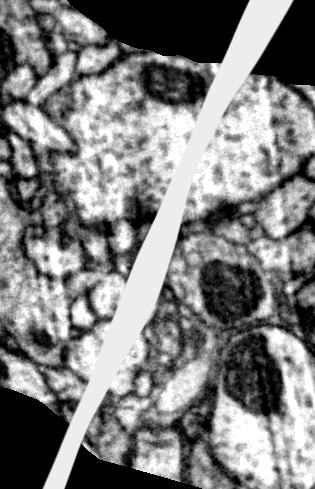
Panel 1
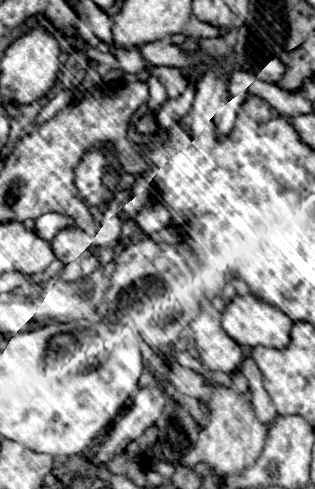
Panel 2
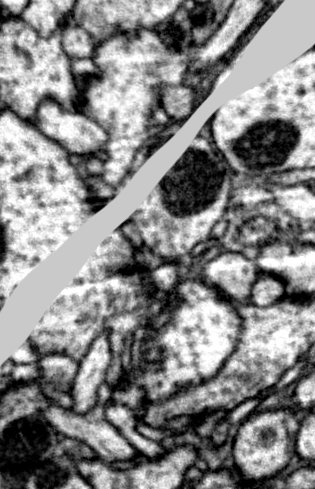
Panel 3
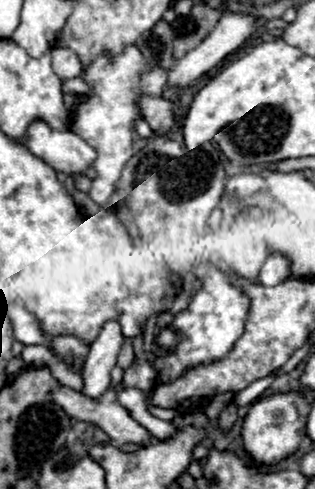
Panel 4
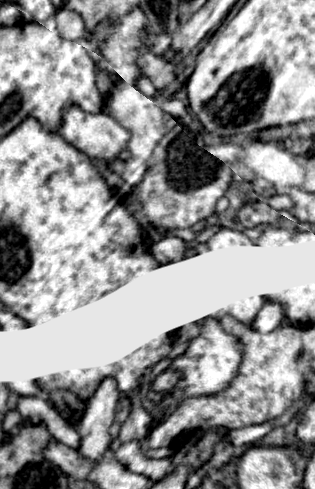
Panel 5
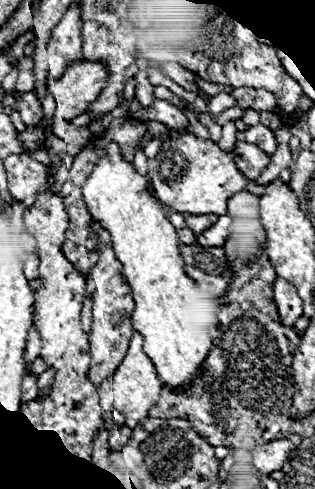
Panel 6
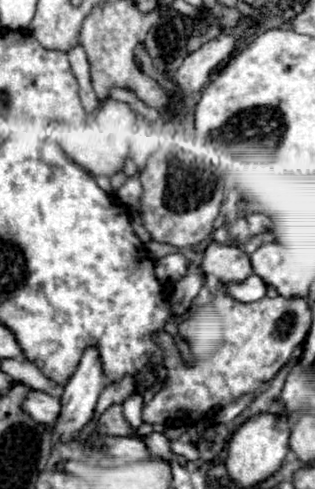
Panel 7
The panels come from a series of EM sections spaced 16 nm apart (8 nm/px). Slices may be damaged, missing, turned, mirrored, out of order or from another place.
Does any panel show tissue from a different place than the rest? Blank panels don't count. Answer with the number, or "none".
6

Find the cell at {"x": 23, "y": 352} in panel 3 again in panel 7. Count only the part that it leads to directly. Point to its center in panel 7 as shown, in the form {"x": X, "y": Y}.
{"x": 2, "y": 343}

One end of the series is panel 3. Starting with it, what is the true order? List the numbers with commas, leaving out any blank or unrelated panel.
3, 4, 5, 1, 2, 7

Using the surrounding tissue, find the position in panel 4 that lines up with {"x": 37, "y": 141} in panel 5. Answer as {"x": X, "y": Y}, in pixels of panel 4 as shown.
{"x": 4, "y": 155}

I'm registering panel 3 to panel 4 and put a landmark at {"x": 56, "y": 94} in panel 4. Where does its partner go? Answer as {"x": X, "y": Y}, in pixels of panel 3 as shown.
{"x": 66, "y": 75}

